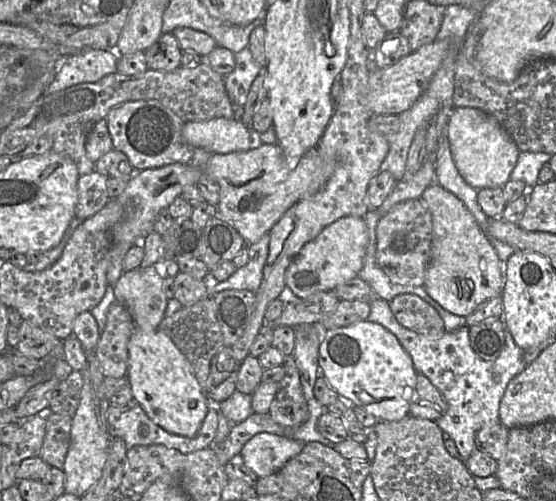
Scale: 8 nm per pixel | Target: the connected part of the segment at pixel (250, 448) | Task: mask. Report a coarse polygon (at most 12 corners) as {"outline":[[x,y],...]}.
{"outline":[[262,432],[243,447],[259,478],[279,471],[306,443]]}

